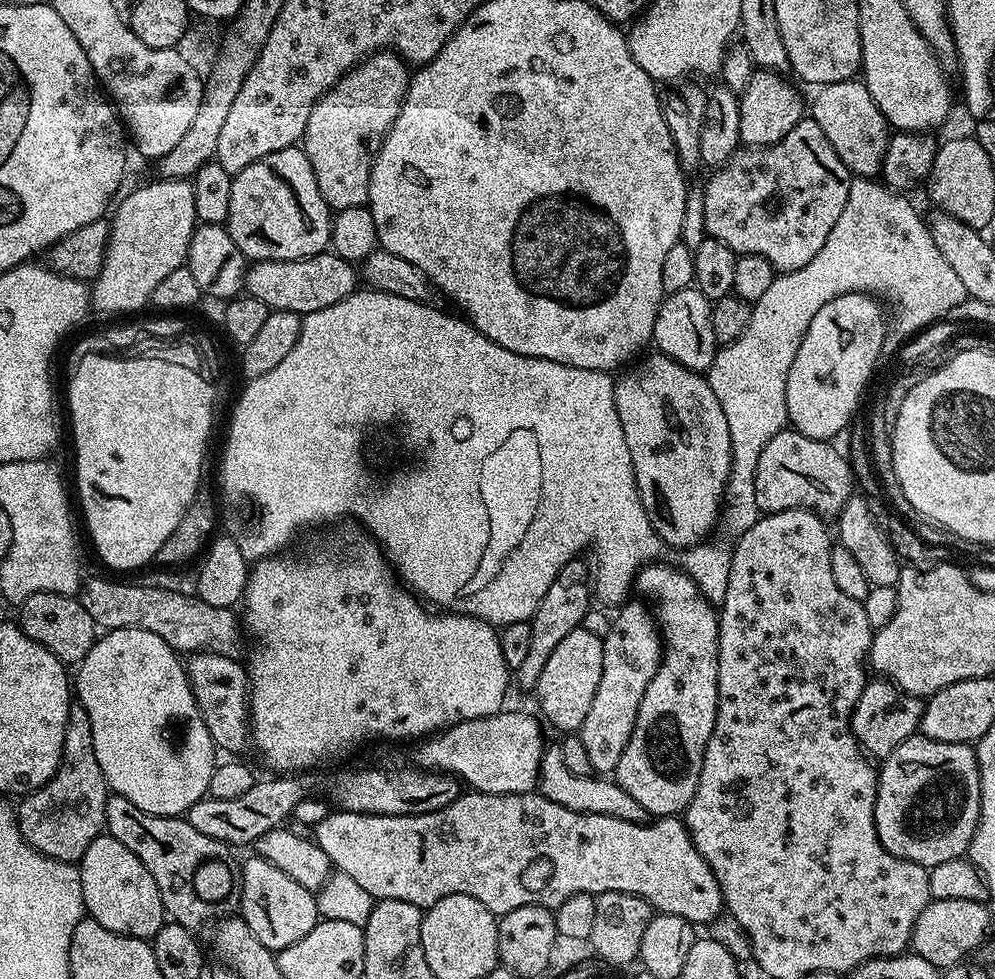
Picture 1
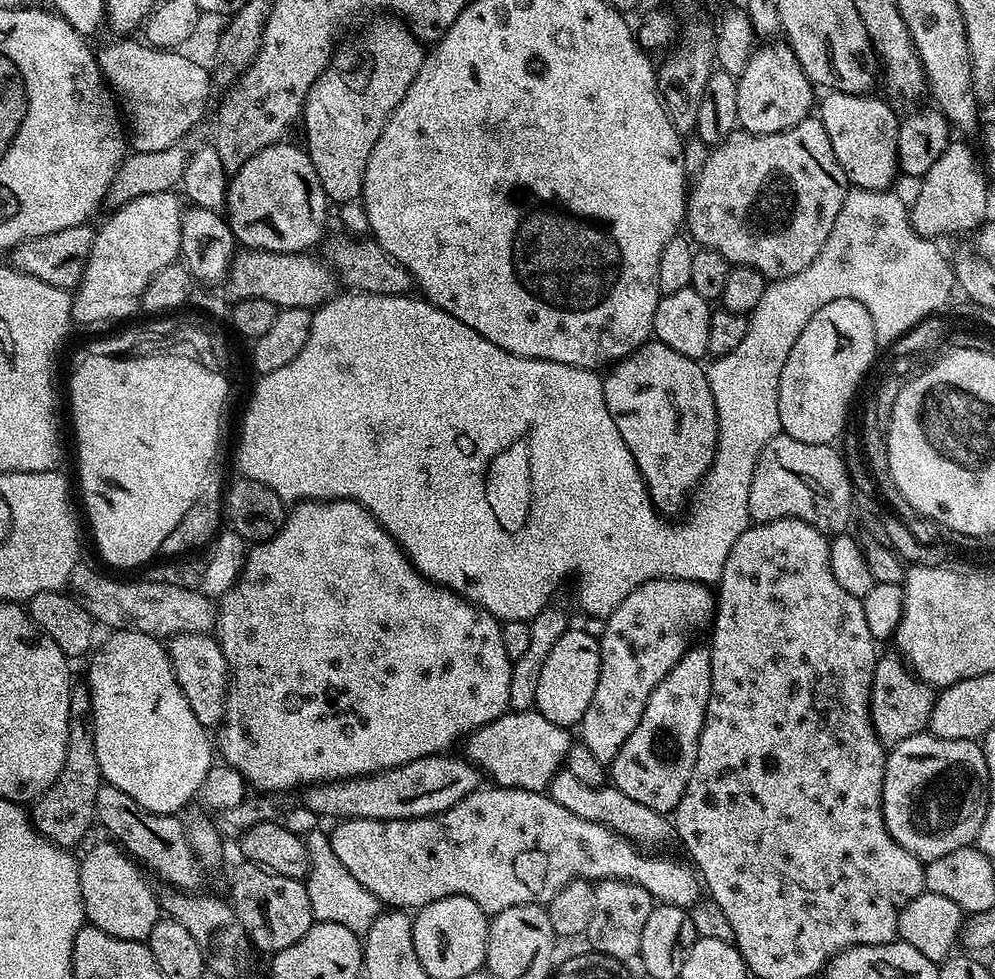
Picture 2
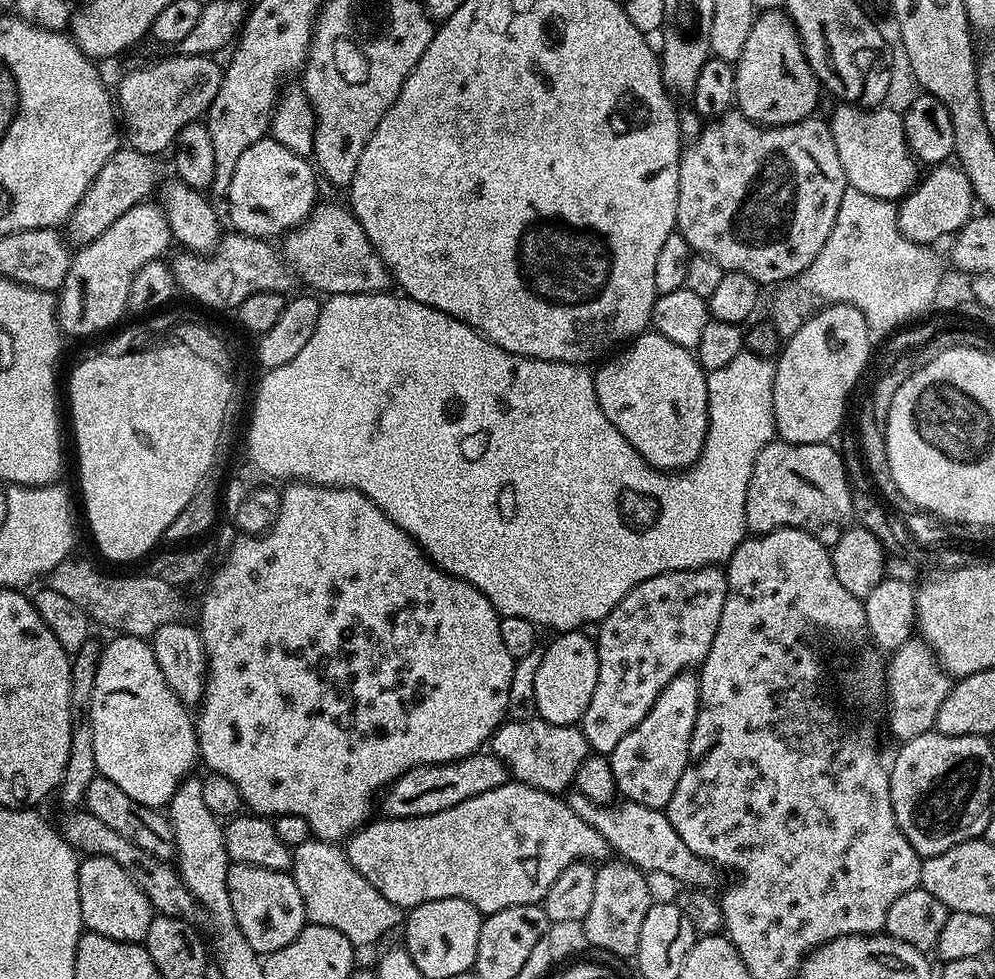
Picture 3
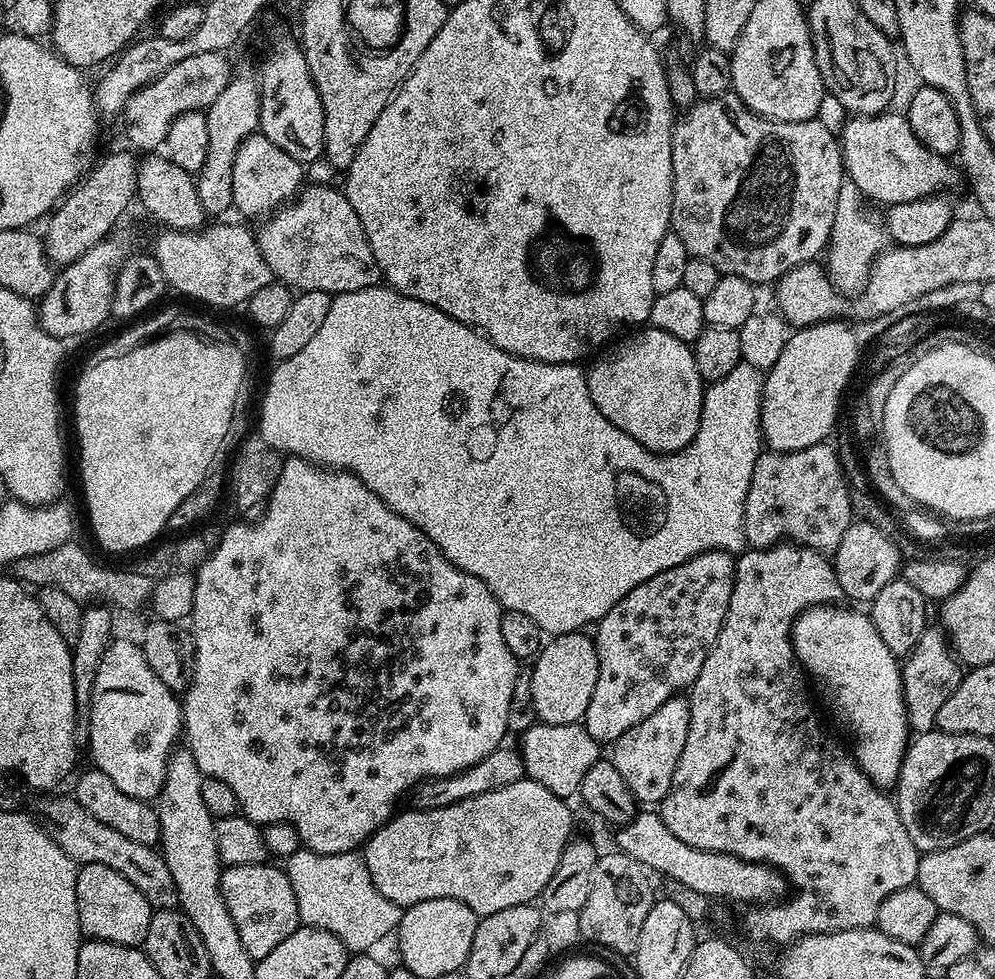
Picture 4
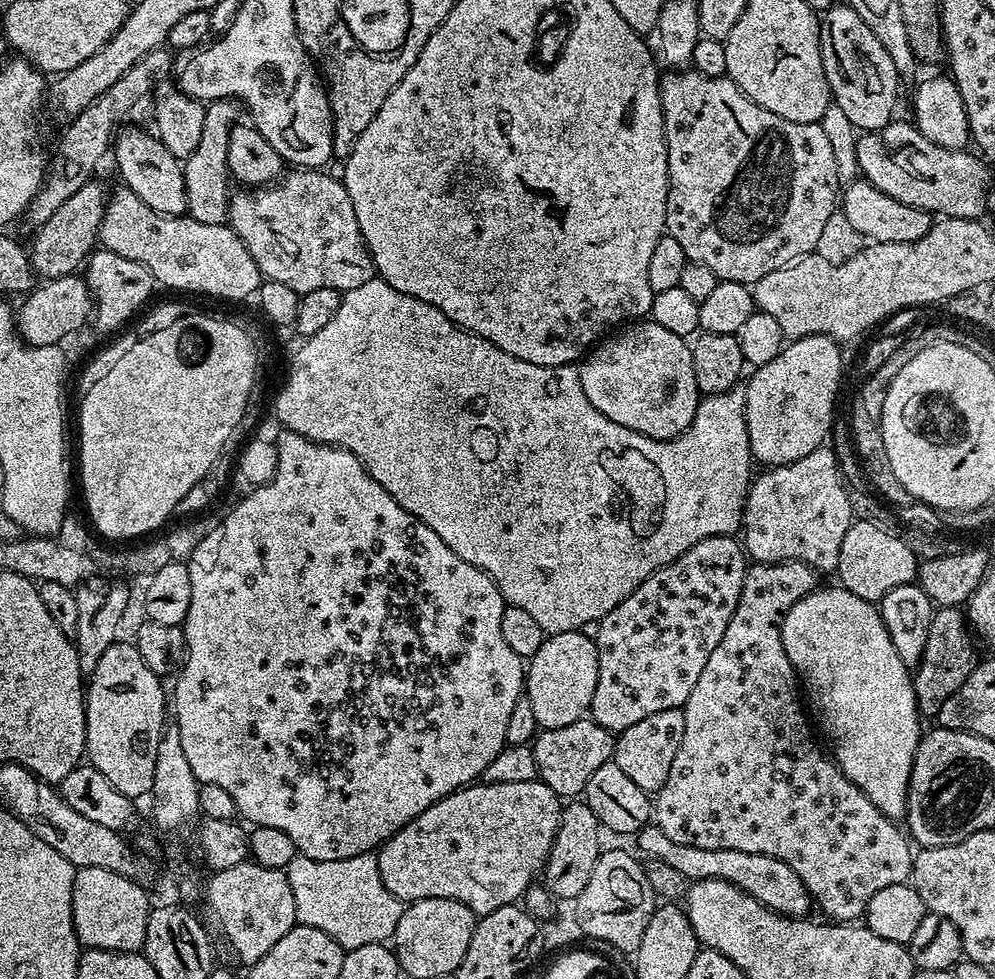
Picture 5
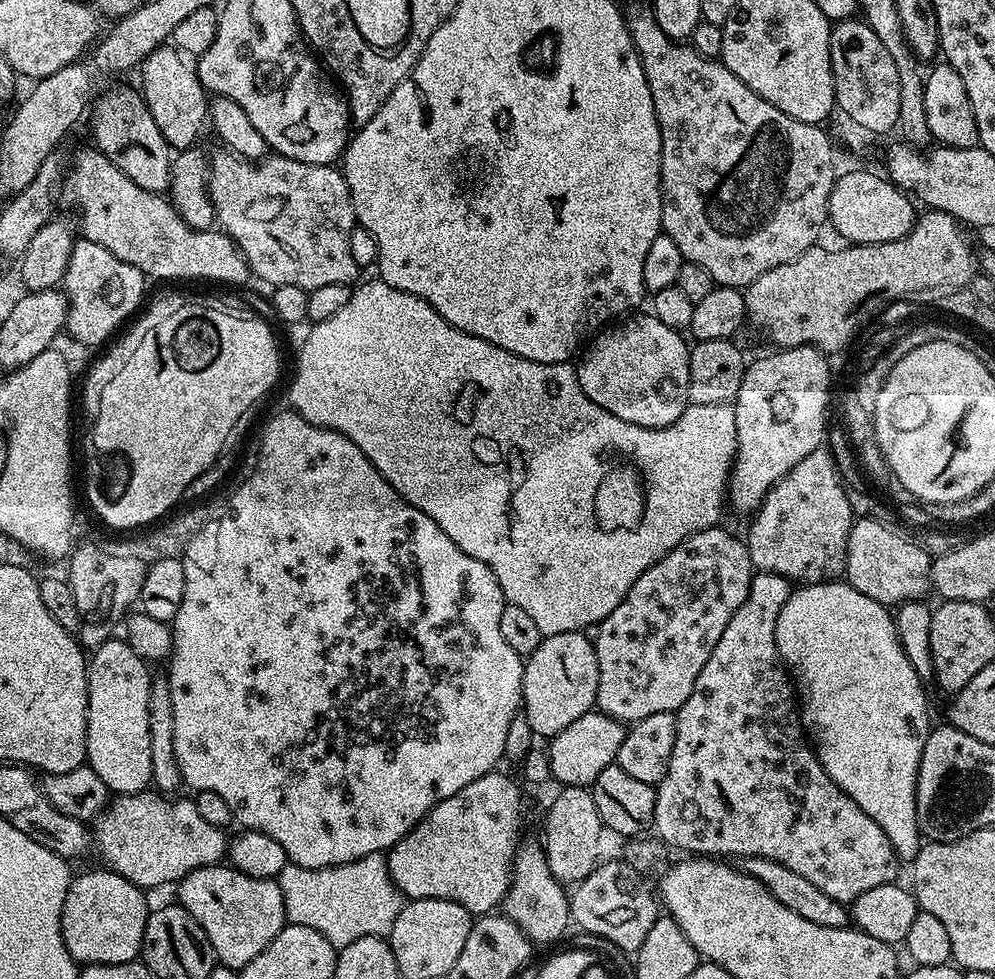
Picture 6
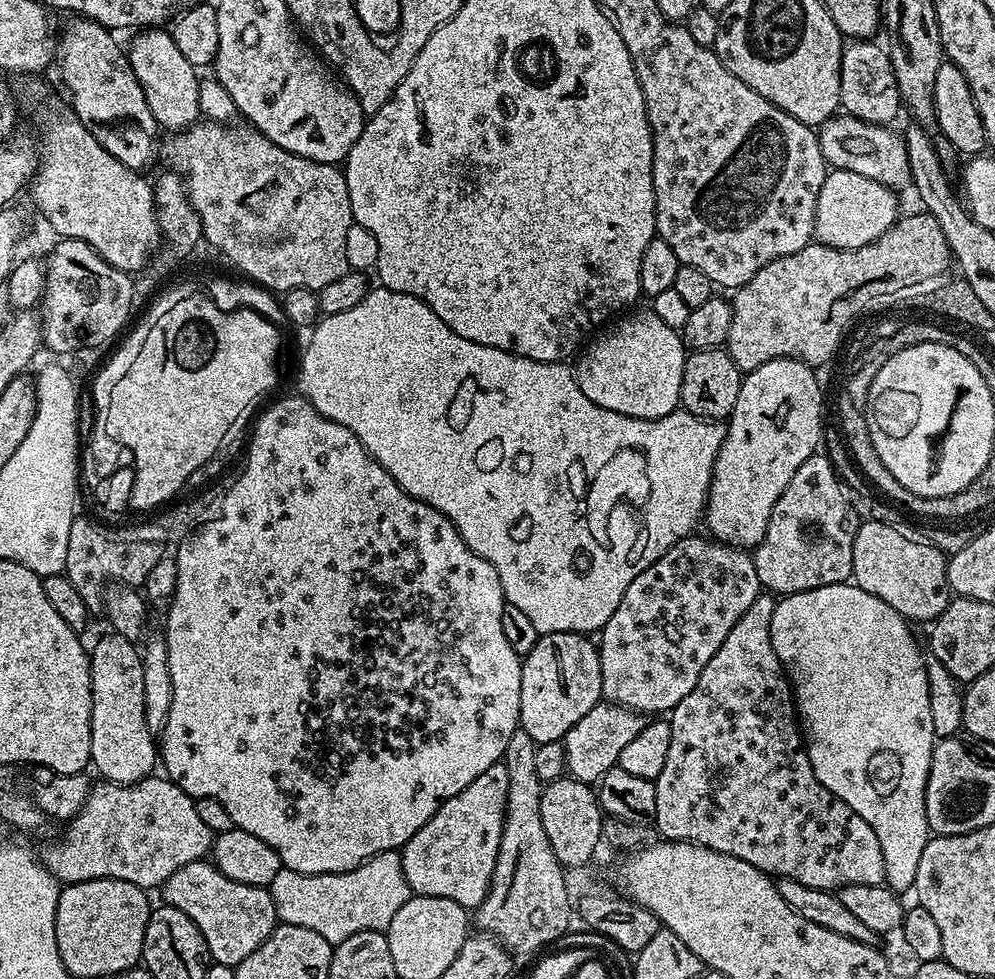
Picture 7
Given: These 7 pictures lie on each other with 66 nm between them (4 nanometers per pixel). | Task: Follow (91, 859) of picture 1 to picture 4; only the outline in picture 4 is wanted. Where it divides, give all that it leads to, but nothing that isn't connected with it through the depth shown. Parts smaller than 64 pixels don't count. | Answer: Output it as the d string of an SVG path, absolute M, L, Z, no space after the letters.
M97 864L83 865L76 874L76 897L80 931L87 939L105 940L131 948L143 945L154 909L142 890L138 890L134 882L126 882L118 870Z

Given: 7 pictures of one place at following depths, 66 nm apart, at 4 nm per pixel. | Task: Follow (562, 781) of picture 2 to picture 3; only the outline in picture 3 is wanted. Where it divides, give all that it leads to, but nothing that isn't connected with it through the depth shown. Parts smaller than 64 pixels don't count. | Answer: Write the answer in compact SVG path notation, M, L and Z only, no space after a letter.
M572 790L567 793L566 802L586 826L598 830L602 838L608 843L609 849L619 859L626 860L645 874L661 872L672 880L684 884L688 890L712 890L715 889L717 865L711 864L706 858L694 854L682 838L678 838L678 830L670 826L667 811L651 808L650 806L638 806L638 802L621 799L610 804L595 804L586 798L586 794Z

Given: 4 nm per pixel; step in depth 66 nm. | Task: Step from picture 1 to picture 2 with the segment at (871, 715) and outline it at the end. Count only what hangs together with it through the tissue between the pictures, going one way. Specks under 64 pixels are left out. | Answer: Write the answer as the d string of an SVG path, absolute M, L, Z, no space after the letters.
M881 655L876 661L870 698L872 725L876 736L885 746L895 746L906 742L906 738L921 735L932 723L932 711L937 697L932 685L918 679L899 655L891 655Z

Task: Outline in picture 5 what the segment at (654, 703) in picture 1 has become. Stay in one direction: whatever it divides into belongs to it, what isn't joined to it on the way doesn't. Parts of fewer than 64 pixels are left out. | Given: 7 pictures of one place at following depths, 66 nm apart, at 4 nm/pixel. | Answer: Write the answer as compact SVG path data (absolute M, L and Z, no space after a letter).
M683 707L658 710L658 714L650 714L650 718L642 718L642 722L634 722L634 726L630 726L615 737L614 763L625 771L630 777L630 782L634 782L643 792L655 794L666 782L670 774L670 766L674 766L674 754L678 754L683 733Z

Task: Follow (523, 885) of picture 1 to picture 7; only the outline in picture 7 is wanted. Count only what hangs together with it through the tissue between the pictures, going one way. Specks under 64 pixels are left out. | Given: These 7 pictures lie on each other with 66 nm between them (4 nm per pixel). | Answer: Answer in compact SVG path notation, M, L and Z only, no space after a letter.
M503 762L478 774L466 790L454 794L399 849L406 882L418 896L450 898L469 910L479 908L490 890L494 866L498 862L498 846L502 842L502 826L508 794L508 775Z

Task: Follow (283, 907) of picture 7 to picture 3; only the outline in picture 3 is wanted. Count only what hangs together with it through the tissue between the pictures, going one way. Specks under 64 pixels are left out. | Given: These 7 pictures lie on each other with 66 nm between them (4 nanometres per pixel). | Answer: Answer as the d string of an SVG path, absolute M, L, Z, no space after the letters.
M310 838L292 849L290 875L302 894L308 924L330 926L338 934L346 934L354 946L372 944L375 940L401 927L402 909L390 898L382 898L358 870L348 861L347 851L339 843Z

